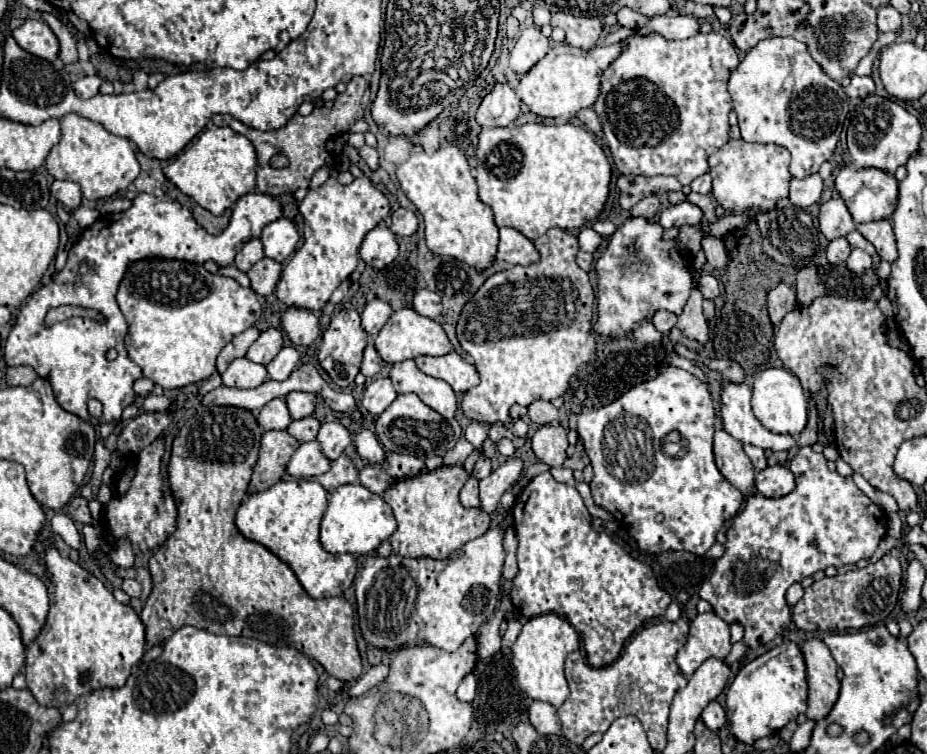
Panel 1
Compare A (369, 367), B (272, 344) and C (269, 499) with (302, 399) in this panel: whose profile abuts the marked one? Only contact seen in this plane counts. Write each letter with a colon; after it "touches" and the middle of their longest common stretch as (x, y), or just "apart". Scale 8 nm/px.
A: apart
B: apart
C: apart

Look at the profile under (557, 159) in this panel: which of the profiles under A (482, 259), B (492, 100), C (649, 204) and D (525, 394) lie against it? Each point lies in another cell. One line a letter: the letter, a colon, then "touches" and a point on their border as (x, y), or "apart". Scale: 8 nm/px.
A: touches (483, 201)
B: touches (496, 126)
C: apart
D: touches (555, 227)

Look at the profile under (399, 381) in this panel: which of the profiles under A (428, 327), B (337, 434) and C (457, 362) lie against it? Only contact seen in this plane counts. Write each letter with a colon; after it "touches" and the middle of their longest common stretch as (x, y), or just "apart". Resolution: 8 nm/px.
A: touches (402, 361)
B: apart
C: touches (433, 377)

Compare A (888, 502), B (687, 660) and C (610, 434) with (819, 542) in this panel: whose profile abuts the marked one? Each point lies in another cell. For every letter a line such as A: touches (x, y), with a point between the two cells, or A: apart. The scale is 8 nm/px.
A: touches (868, 496)
B: touches (721, 618)
C: touches (738, 510)

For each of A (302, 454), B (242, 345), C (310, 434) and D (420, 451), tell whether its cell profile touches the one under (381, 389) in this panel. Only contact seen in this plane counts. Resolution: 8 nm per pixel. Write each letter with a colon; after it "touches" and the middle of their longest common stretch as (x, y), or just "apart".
A: apart
B: apart
C: apart
D: touches (387, 407)

